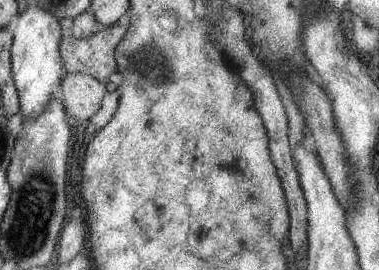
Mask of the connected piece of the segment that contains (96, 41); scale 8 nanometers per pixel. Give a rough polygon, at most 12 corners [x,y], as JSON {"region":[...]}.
{"region":[[128,28],[101,29],[91,38],[68,32],[61,58],[69,74],[109,82],[115,46]]}

